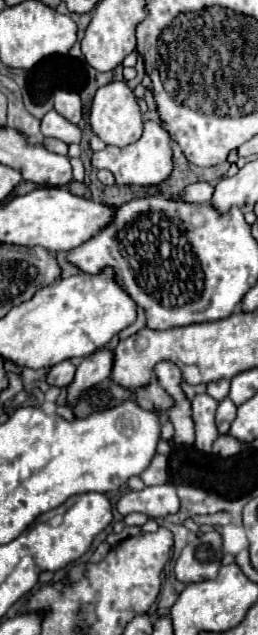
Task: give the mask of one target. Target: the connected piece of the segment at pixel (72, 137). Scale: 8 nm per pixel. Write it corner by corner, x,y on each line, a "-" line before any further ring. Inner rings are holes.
49,110
41,118
41,132
43,132
43,136
53,136
53,138
59,138
67,144
73,144
73,142
81,140
79,126
73,126
71,122
65,122
65,118
61,118
55,110

